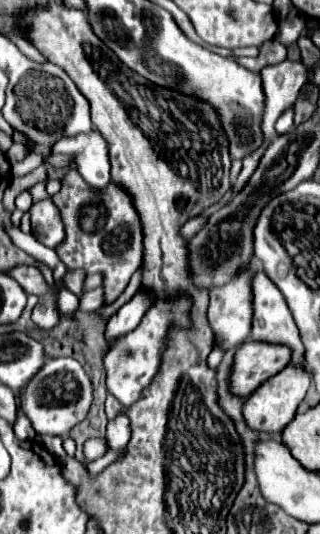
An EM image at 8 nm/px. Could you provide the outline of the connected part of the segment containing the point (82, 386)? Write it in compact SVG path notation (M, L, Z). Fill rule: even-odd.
M50 358L22 390L24 414L30 418L38 434L50 436L68 436L68 432L88 416L92 400L92 382L74 358Z

